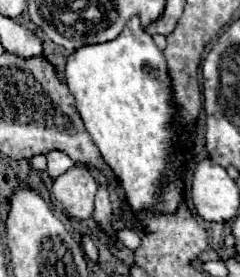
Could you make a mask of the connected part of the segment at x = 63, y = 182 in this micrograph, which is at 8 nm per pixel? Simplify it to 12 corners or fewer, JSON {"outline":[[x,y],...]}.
{"outline":[[86,165],[54,179],[52,193],[76,219],[94,213],[96,181]]}

